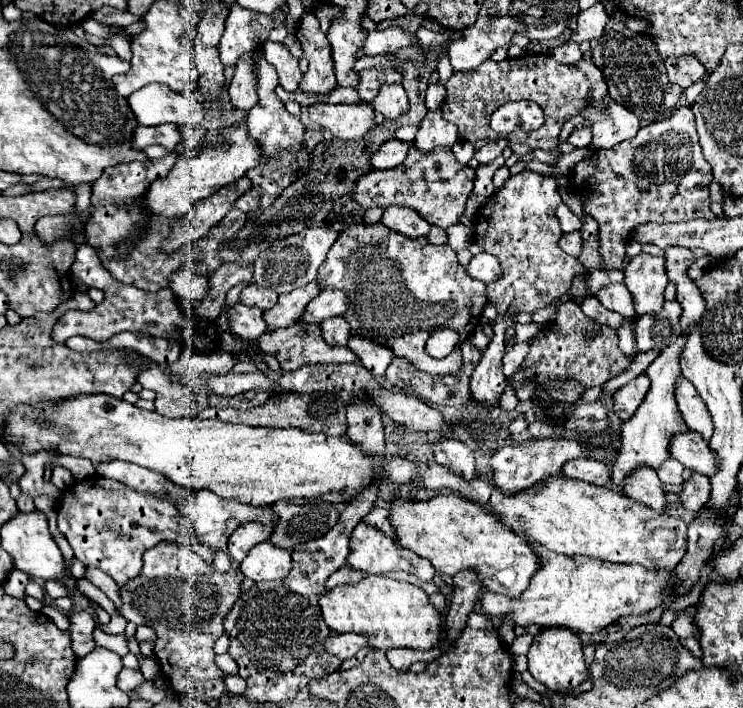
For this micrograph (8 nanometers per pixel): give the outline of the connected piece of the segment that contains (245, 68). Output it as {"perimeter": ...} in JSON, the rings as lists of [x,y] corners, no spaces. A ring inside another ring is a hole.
{"perimeter":[[[245,53],[235,65],[235,75],[227,89],[233,107],[243,109],[243,111],[249,111],[251,107],[257,105],[257,91],[255,91],[257,79],[253,73],[255,65],[251,65],[251,63],[253,63],[253,55]]]}

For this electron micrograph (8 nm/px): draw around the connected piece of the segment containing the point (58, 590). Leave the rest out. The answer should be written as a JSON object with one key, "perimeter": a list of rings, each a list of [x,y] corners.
{"perimeter":[[[46,581],[44,588],[53,599],[58,599],[68,595],[66,587],[57,581]]]}

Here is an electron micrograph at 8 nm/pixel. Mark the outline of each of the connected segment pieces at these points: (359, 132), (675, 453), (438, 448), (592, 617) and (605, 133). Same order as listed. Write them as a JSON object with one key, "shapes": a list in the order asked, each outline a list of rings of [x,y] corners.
{"shapes":[[[[361,101],[359,105],[317,103],[317,105],[311,105],[307,113],[313,123],[329,129],[339,139],[361,139],[369,129],[375,127],[373,123],[375,111],[365,101]]],[[[695,431],[677,433],[675,437],[671,437],[671,457],[683,463],[683,467],[693,473],[709,477],[709,473],[719,471],[717,455],[709,449],[707,441],[703,441],[703,437],[699,437],[699,433]]],[[[439,439],[433,443],[433,449],[439,465],[451,469],[467,481],[475,477],[475,457],[467,445],[453,439]]],[[[527,539],[535,551],[541,555],[541,569],[531,579],[529,587],[523,591],[521,599],[509,599],[499,593],[487,591],[481,599],[481,609],[489,617],[511,615],[515,625],[539,625],[539,627],[565,627],[575,633],[599,633],[609,623],[619,617],[643,615],[657,607],[667,607],[669,597],[661,591],[675,579],[673,573],[647,571],[643,565],[617,565],[595,561],[591,557],[565,557],[549,553],[539,543]]],[[[605,97],[603,101],[589,101],[579,115],[591,123],[593,147],[597,149],[609,149],[635,137],[639,131],[639,117],[617,101],[611,101],[611,97]]]]}

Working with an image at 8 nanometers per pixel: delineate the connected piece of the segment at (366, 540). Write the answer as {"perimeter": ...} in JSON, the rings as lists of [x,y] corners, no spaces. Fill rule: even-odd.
{"perimeter":[[[363,521],[351,531],[347,565],[351,565],[357,571],[363,571],[365,575],[381,575],[381,573],[387,573],[387,571],[405,571],[405,573],[417,575],[423,583],[431,581],[433,575],[435,575],[435,569],[431,567],[431,563],[427,559],[421,559],[407,549],[401,549],[391,537],[385,537],[381,531],[377,531],[371,525],[365,525]]]}

